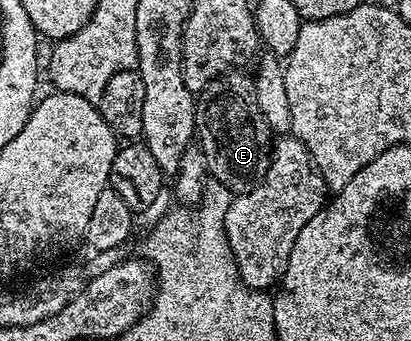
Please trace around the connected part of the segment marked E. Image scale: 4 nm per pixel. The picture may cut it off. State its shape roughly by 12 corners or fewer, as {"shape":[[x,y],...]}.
{"shape":[[227,72],[196,98],[206,169],[231,195],[270,167],[253,77]]}

